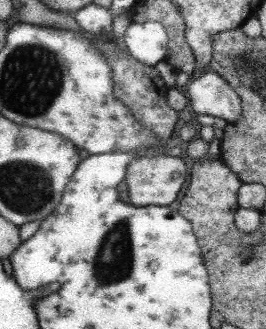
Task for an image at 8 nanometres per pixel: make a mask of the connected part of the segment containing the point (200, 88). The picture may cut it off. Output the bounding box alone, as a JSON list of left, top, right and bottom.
[183,72,241,123]

